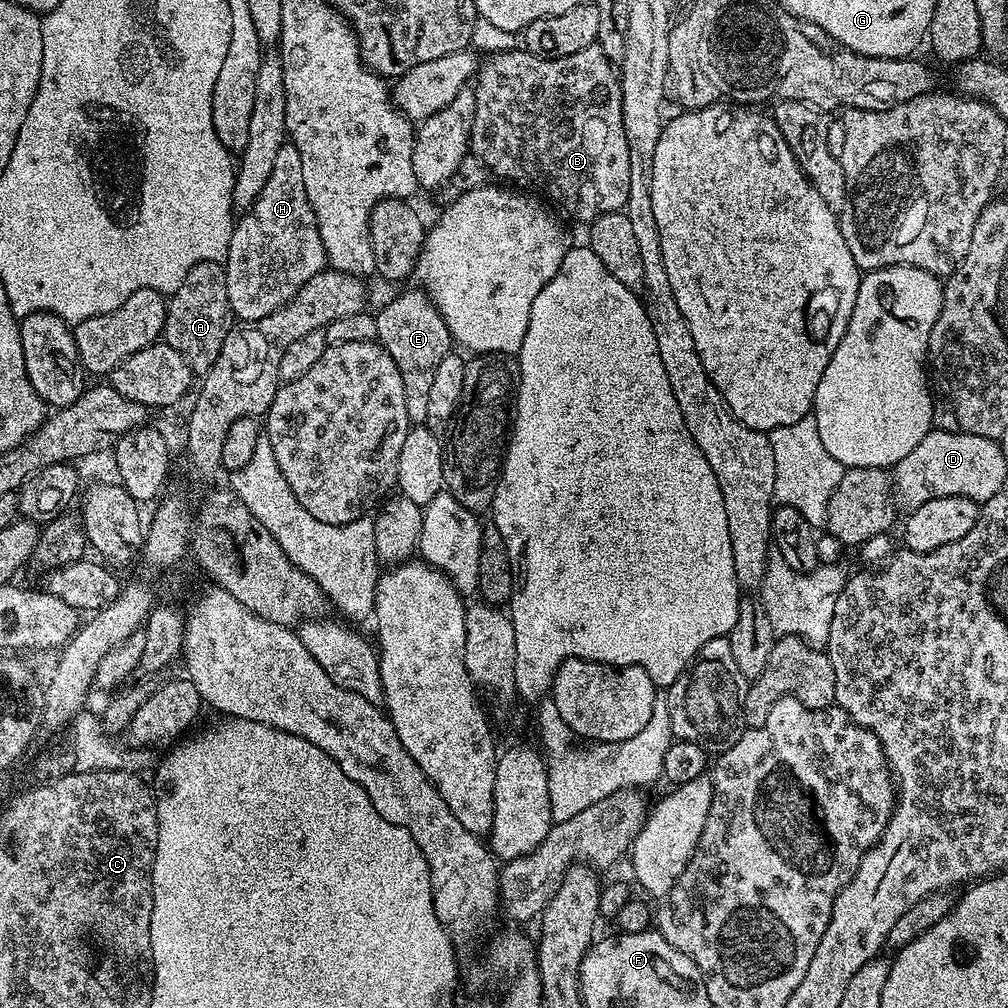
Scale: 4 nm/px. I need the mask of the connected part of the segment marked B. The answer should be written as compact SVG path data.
M599 45L553 60L543 60L526 50L493 52L485 60L474 81L476 109L468 143L471 155L481 160L493 177L505 176L517 180L517 185L537 188L532 190L545 192L540 194L583 222L621 211L630 190L630 146L626 146L622 126L620 77Z

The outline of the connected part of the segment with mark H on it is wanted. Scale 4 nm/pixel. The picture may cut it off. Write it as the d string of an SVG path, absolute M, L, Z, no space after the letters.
M291 142L278 150L274 170L270 170L262 194L241 216L244 217L235 221L228 259L223 265L233 317L247 322L266 318L266 314L274 314L274 310L289 304L314 274L325 271L328 263L316 215L302 182L302 158Z

